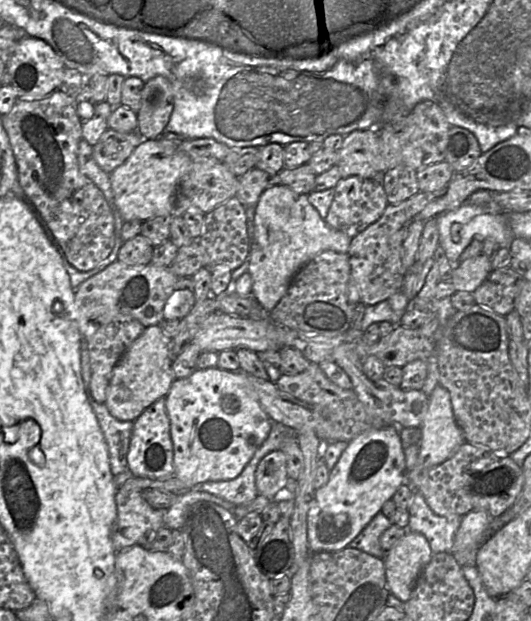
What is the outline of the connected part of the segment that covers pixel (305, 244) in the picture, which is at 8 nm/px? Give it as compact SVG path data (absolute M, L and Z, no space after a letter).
M278 184L267 188L256 203L254 212L254 233L251 241L252 253L247 272L252 279L251 295L270 312L286 293L296 273L311 259L325 250L347 253L352 238L342 231L327 225L318 211L308 201L308 195L298 194Z

